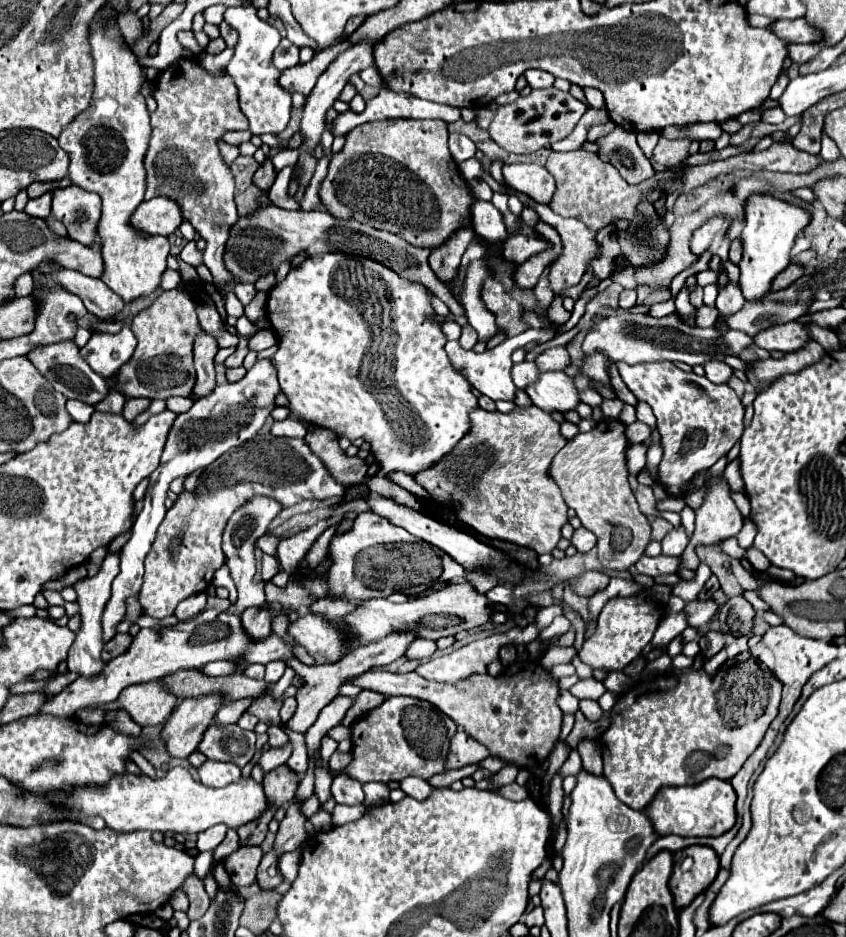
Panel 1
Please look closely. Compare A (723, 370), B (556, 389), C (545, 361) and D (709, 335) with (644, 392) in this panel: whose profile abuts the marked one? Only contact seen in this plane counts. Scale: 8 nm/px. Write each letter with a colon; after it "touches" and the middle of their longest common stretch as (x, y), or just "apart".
A: touches (712, 381)
B: apart
C: apart
D: touches (644, 362)

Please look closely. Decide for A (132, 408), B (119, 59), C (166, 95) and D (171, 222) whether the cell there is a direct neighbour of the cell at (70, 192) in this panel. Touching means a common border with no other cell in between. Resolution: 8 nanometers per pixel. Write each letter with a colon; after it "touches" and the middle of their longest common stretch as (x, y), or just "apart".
A: apart
B: touches (100, 199)
C: apart
D: apart

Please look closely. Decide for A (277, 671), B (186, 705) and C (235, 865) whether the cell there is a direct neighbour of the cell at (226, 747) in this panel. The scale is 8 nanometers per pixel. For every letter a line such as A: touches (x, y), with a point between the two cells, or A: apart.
A: apart
B: touches (202, 734)
C: apart

